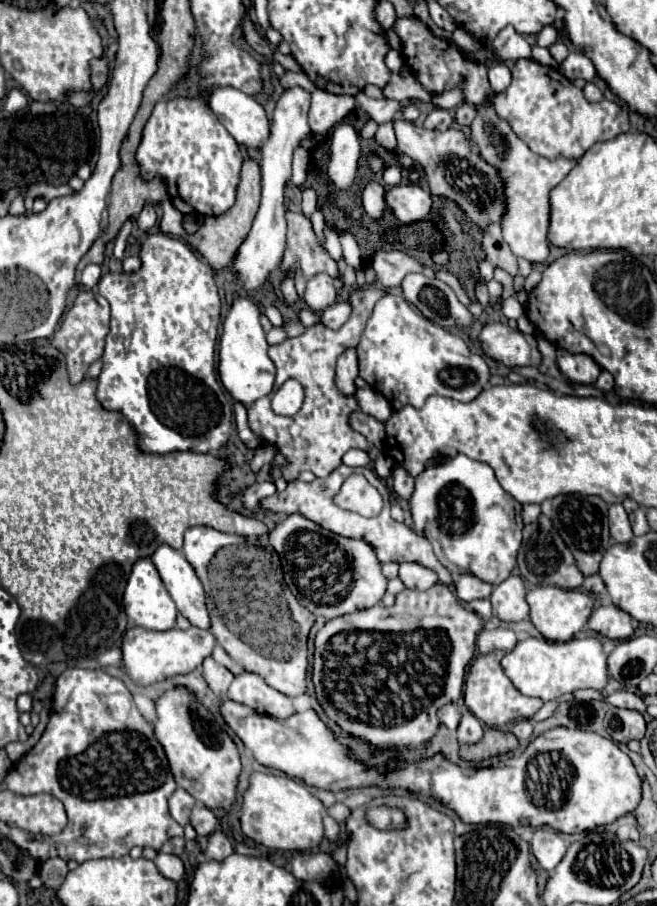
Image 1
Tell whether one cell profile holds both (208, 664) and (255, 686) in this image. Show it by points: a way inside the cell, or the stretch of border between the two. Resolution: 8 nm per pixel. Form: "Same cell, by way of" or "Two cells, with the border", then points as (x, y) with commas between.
Two cells, with the border (212, 656), (217, 663), (229, 669), (234, 675), (227, 694)

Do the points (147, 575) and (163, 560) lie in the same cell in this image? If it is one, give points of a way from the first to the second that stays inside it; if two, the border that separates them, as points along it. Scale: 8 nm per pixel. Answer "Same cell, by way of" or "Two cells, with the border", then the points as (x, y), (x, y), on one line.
Two cells, with the border (149, 557), (157, 568), (171, 599), (175, 602), (178, 614)

